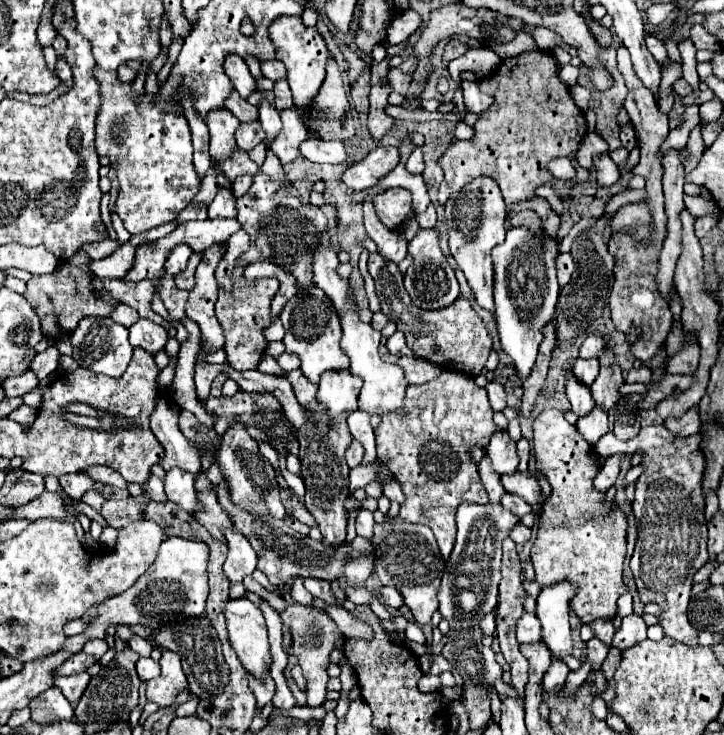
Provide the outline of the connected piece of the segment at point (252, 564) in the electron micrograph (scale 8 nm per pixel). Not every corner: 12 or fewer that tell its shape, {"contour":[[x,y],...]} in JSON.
{"contour":[[226,532],[224,574],[242,582],[256,570],[256,552],[240,532]]}

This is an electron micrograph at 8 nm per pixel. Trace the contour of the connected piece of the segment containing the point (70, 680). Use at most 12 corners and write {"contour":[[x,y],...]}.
{"contour":[[90,674],[58,676],[54,686],[70,704],[80,700],[90,682]]}

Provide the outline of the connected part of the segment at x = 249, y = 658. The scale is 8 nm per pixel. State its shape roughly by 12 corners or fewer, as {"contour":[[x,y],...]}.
{"contour":[[230,600],[228,636],[252,676],[270,674],[272,652],[260,608]]}

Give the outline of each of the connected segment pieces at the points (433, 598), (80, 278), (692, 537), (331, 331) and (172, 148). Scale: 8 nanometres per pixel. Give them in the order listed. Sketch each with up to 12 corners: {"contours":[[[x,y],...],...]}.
{"contours":[[[424,524],[374,526],[376,574],[430,624],[446,562]],[[76,252],[32,276],[26,300],[50,340],[120,304]],[[612,432],[642,452],[630,558],[664,634],[696,646],[686,610],[706,564],[700,434]],[[322,290],[292,298],[280,318],[286,352],[318,386],[348,368],[340,318]],[[96,68],[96,148],[130,234],[200,188],[186,118]]]}

